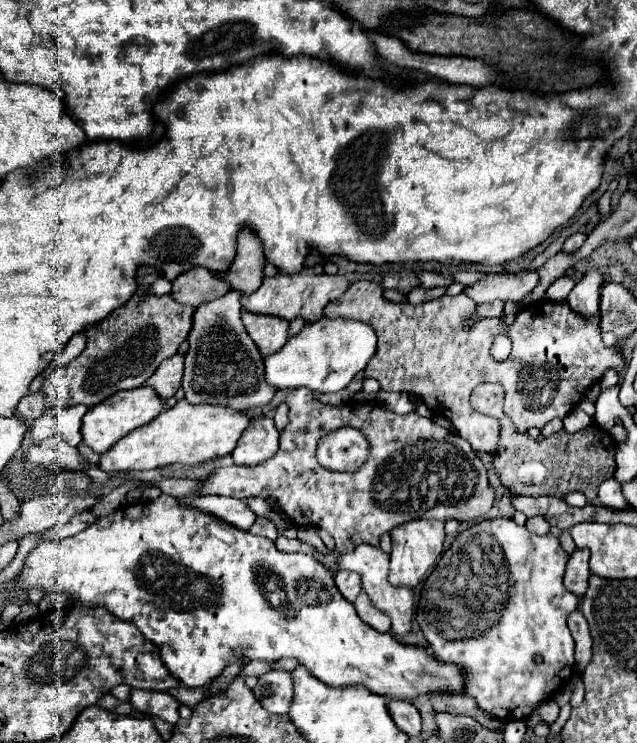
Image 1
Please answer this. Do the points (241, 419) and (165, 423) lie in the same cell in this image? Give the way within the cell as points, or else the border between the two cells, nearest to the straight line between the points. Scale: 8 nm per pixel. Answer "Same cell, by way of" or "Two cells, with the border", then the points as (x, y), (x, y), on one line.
Same cell, by way of (172, 433)

